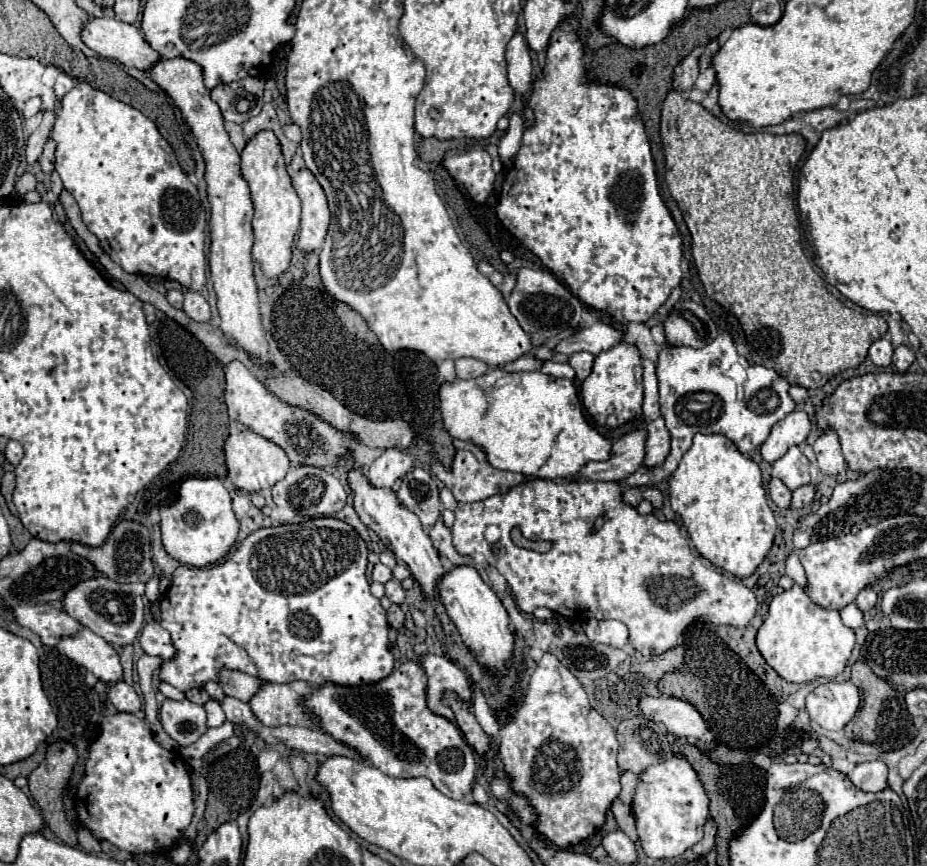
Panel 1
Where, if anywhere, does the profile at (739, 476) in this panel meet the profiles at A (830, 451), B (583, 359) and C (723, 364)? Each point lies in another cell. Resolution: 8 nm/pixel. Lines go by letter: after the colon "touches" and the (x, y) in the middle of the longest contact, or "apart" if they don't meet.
A: apart
B: apart
C: touches (708, 434)

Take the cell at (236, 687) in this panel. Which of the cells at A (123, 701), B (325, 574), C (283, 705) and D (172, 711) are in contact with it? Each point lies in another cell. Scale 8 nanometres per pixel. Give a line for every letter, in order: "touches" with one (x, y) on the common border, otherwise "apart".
A: apart
B: touches (237, 670)
C: touches (256, 691)
D: apart

